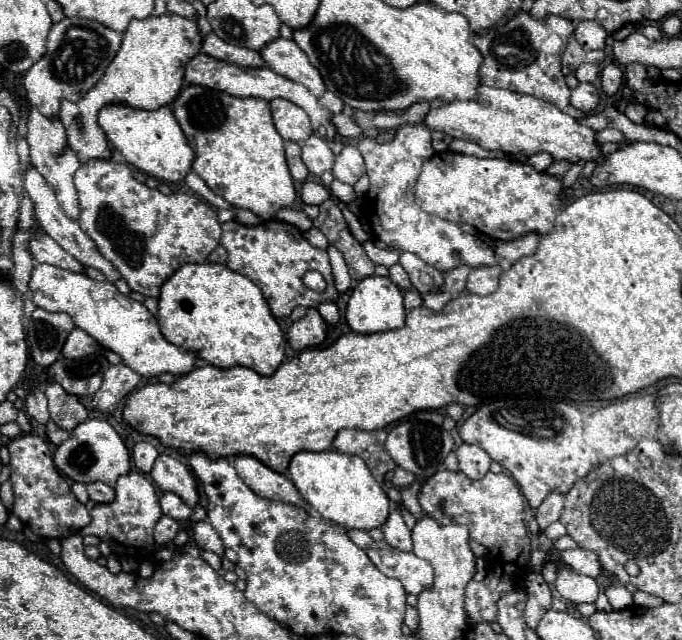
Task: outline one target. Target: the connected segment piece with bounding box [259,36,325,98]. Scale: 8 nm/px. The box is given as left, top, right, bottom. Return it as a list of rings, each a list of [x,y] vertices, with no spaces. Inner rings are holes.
[[[279,36],[265,44],[259,54],[273,72],[297,84],[303,84],[313,96],[319,98],[325,92],[319,70],[307,60],[307,54],[293,40],[285,40]]]

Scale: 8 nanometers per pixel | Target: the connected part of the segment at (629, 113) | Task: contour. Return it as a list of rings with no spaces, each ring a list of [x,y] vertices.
[[[631,104],[625,108],[625,116],[635,122],[635,124],[641,124],[643,118],[645,118],[645,106],[643,104]]]

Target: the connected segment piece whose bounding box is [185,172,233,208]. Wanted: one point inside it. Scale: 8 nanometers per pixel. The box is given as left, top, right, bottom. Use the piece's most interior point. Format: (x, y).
(193, 181)

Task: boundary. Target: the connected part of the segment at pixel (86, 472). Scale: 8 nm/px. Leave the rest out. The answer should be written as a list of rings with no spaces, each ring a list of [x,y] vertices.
[[[99,418],[81,422],[71,432],[71,436],[61,446],[57,446],[53,460],[61,474],[69,476],[73,482],[83,482],[83,484],[101,480],[101,482],[113,486],[121,474],[127,474],[131,470],[129,450],[121,440],[121,436],[109,422],[99,420]]]

